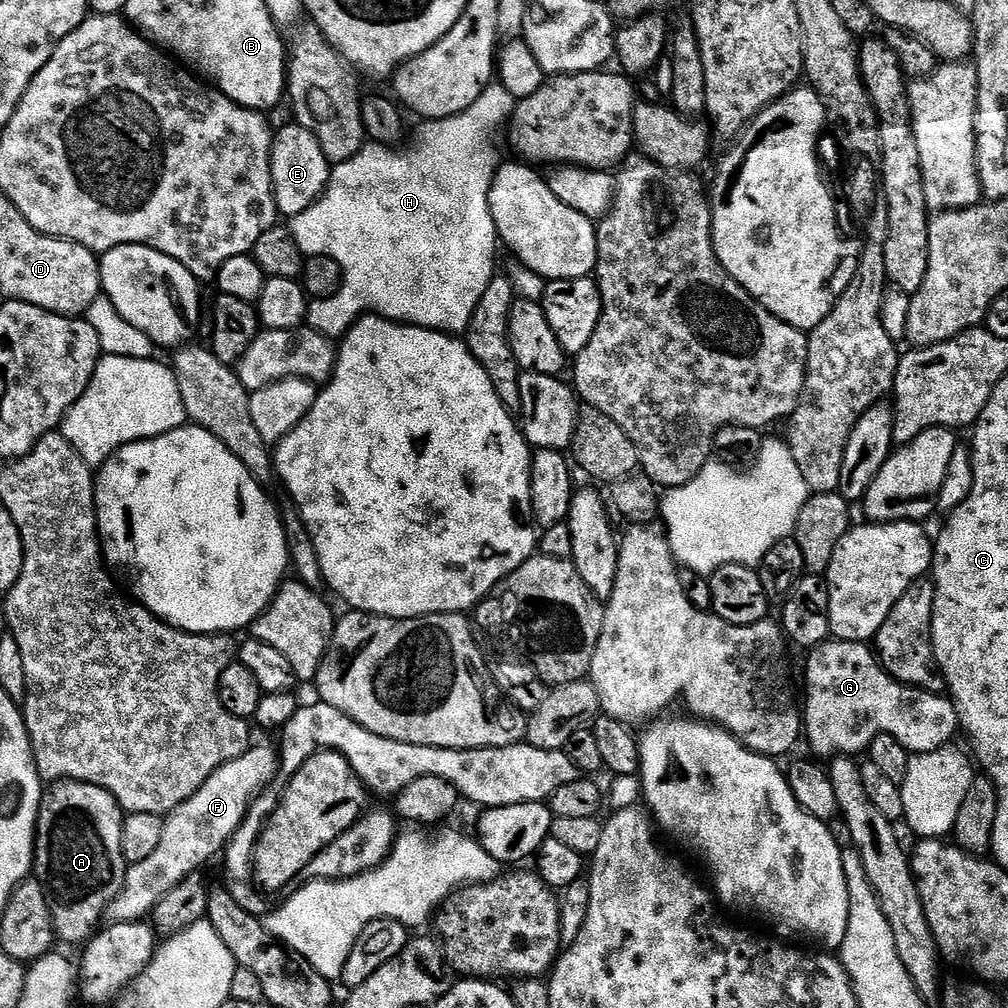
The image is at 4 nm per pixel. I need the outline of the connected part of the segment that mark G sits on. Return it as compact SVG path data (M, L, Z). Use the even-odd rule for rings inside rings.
M851 638L840 639L844 640L829 639L811 649L807 655L806 704L802 706L802 724L806 740L808 736L816 753L827 758L854 756L864 748L869 749L875 737L882 734L892 735L901 747L912 754L938 750L953 741L952 735L958 732L958 717L956 705L947 695L903 684L888 673L867 643Z

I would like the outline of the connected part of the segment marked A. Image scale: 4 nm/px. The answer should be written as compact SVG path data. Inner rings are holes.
M67 778L53 783L44 793L44 799L40 801L40 816L36 820L36 854L34 857L34 876L39 880L42 890L45 892L49 905L54 906L54 931L61 940L68 944L83 945L93 937L97 928L101 925L100 919L105 918L105 909L115 901L117 895L123 890L124 880L127 878L129 863L124 859L122 850L122 830L124 829L125 813L120 807L120 803L111 796L105 788L100 788L97 784L86 784L82 780L69 780Z

